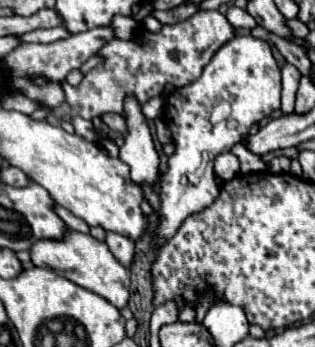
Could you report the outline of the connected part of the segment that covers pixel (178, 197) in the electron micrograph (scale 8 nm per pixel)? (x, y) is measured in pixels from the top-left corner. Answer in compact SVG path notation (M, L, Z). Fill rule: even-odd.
M235 35L227 41L213 59L205 65L201 77L187 87L175 89L163 109L163 121L167 123L175 153L167 161L167 171L161 179L161 207L159 225L155 229L153 247L163 247L175 231L181 227L185 217L203 211L219 195L219 185L213 175L213 161L217 155L231 151L251 129L253 123L271 117L279 111L281 99L281 69L271 53L267 41L253 35ZM219 101L231 103L231 115L223 123L209 123L211 107Z

